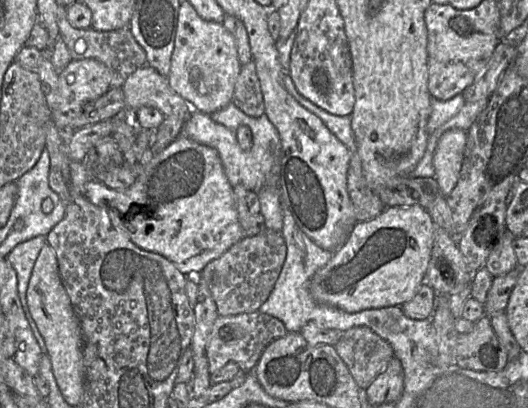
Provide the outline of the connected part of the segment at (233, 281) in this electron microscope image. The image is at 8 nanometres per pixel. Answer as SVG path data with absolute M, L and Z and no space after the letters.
M266 228L256 236L243 237L195 276L200 276L208 285L219 316L254 312L271 294L286 259L286 252L282 233Z

